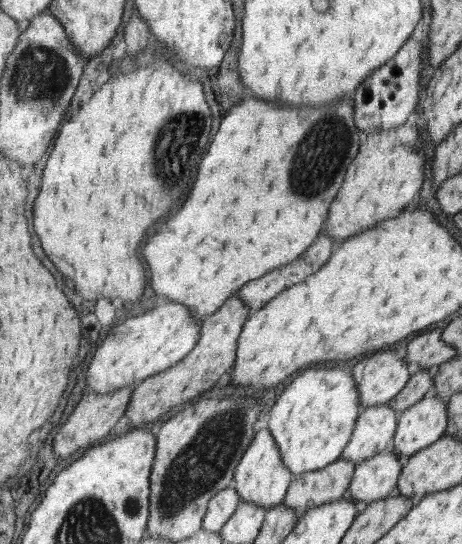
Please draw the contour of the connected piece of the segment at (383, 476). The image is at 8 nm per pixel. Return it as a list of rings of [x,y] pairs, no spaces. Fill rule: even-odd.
[[[392,447],[356,465],[348,497],[367,506],[393,496],[398,489],[404,459]]]

